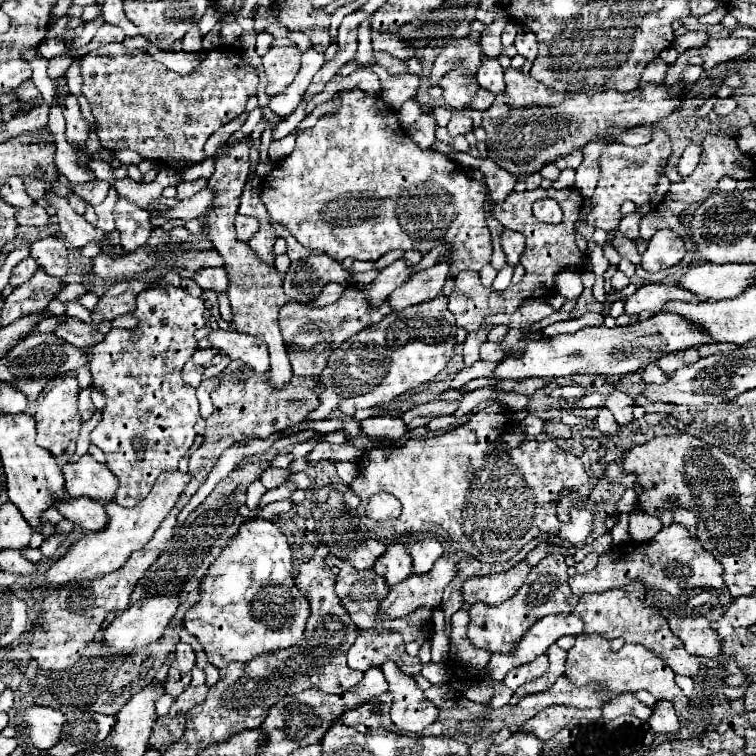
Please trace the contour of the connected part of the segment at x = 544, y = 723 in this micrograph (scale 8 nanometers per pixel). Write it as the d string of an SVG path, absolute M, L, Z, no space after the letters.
M551 705L537 713L535 717L527 719L517 731L521 733L531 733L543 741L551 739L561 727L567 725L567 719L573 717L589 717L589 719L599 719L601 709L577 709L577 707L567 707L567 705Z

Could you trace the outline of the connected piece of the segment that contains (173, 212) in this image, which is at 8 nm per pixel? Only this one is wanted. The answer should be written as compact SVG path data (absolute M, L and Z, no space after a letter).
M207 185L207 187L203 187L199 193L195 193L193 197L179 201L179 203L177 203L173 209L169 209L167 213L161 213L159 217L151 217L151 225L153 225L153 227L159 227L159 225L163 225L163 223L169 221L169 219L185 219L185 221L189 221L189 219L201 217L201 215L205 215L207 209L213 205L215 195L217 195L217 191Z

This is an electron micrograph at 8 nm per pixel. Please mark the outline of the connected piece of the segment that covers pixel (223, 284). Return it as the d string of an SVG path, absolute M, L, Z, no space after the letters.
M207 267L207 269L201 269L193 281L201 287L201 289L211 289L215 293L219 291L227 291L227 279L225 279L225 269L223 267Z

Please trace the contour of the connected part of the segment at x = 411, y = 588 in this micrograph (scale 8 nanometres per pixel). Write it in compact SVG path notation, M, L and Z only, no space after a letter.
M437 561L433 569L427 573L409 575L407 579L391 587L389 595L379 605L379 613L385 613L391 619L395 619L411 613L419 605L433 609L439 607L441 593L445 585L455 577L455 573L457 573L455 561Z

